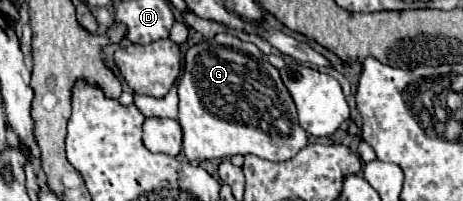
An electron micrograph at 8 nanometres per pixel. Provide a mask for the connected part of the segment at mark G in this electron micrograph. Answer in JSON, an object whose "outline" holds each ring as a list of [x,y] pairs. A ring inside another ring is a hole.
{"outline":[[[220,33],[214,39],[196,43],[188,49],[184,75],[178,79],[178,97],[178,123],[184,131],[182,153],[190,161],[226,159],[238,153],[254,153],[268,161],[288,161],[308,143],[308,135],[298,125],[294,101],[284,87],[278,69],[268,63],[266,55],[254,43],[240,41],[234,35]]]}

